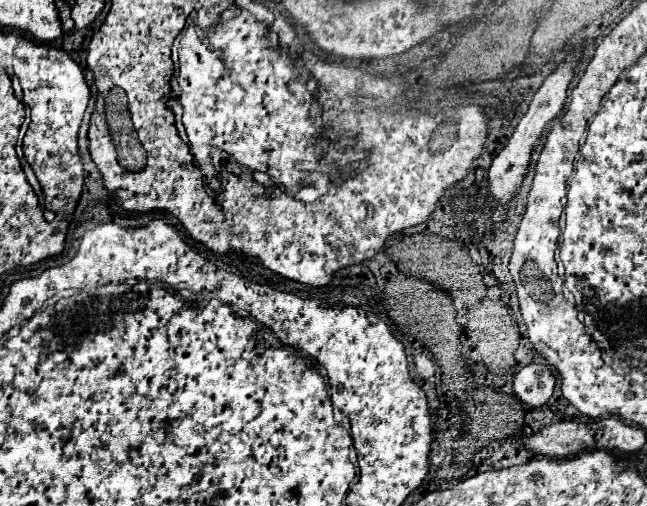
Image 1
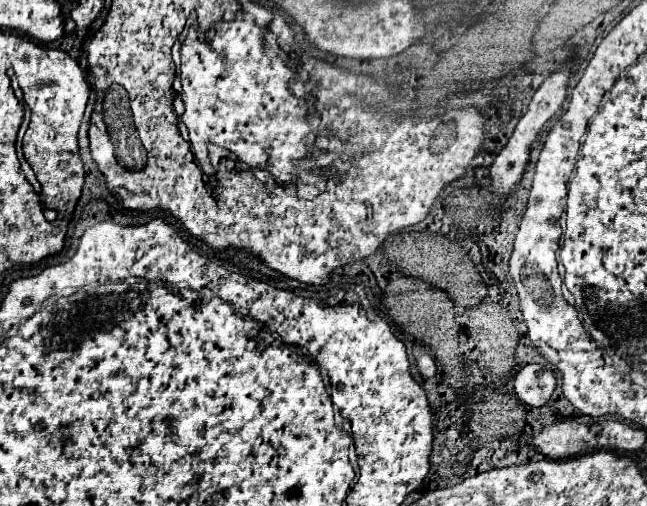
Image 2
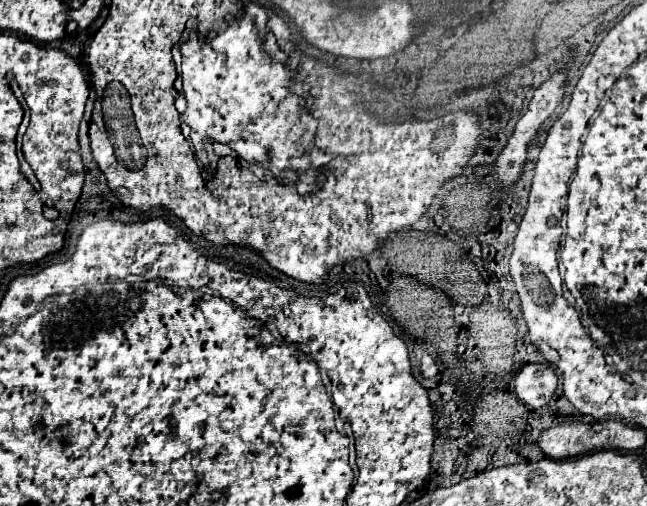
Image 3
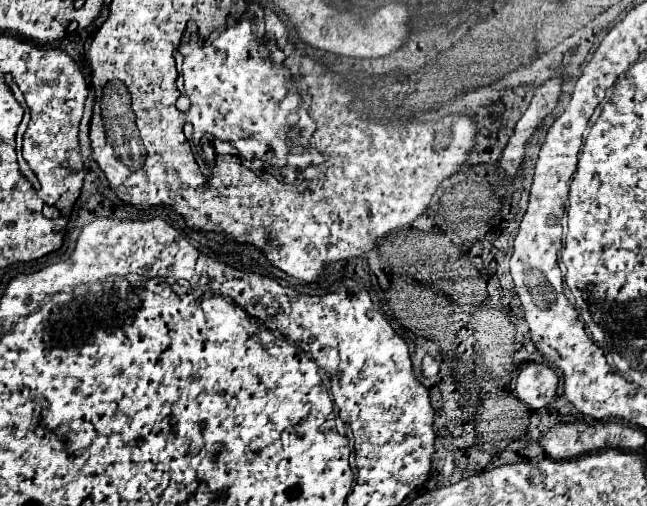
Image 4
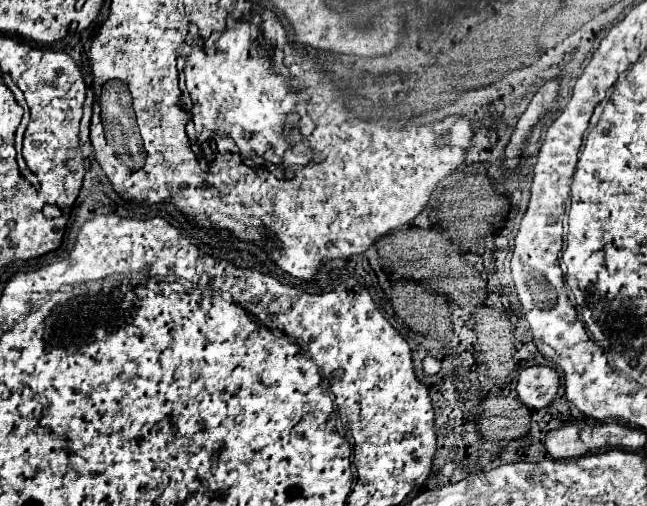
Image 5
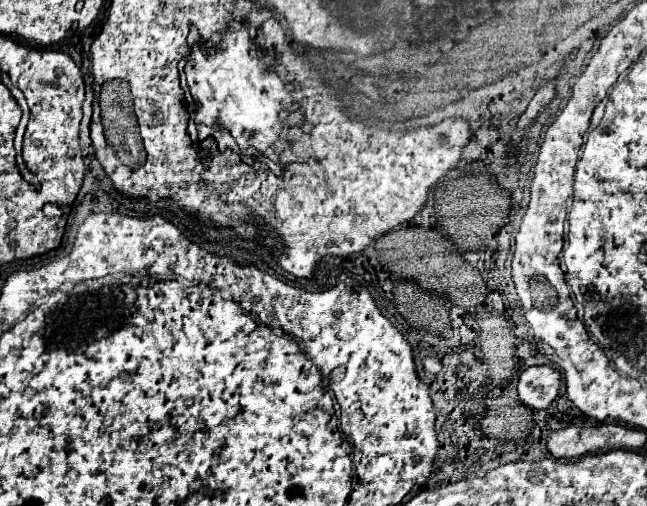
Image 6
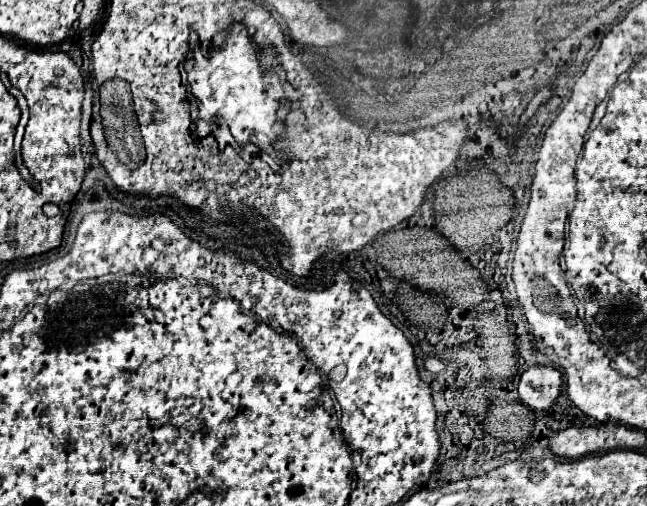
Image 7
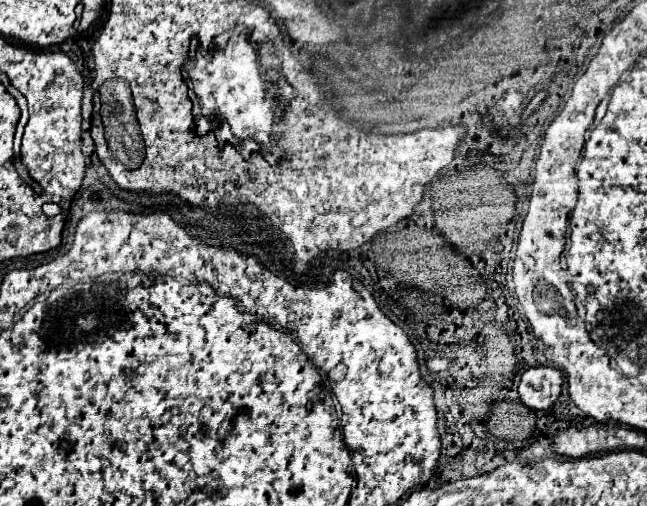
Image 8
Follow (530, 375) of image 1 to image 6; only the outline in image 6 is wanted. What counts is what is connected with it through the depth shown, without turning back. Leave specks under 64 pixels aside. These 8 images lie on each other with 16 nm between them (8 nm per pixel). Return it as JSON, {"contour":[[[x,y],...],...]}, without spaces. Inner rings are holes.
{"contour":[[[530,366],[520,374],[518,396],[522,404],[542,410],[558,396],[560,374],[552,366]]]}

